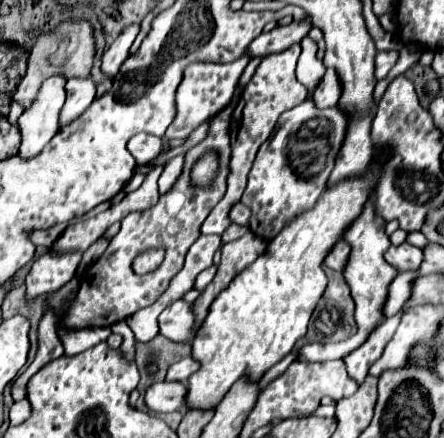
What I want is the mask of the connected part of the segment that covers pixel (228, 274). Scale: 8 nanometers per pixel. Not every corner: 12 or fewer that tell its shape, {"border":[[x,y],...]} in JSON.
{"border":[[253,233],[225,243],[217,275],[193,303],[197,321],[213,299],[251,265],[267,241]]}

